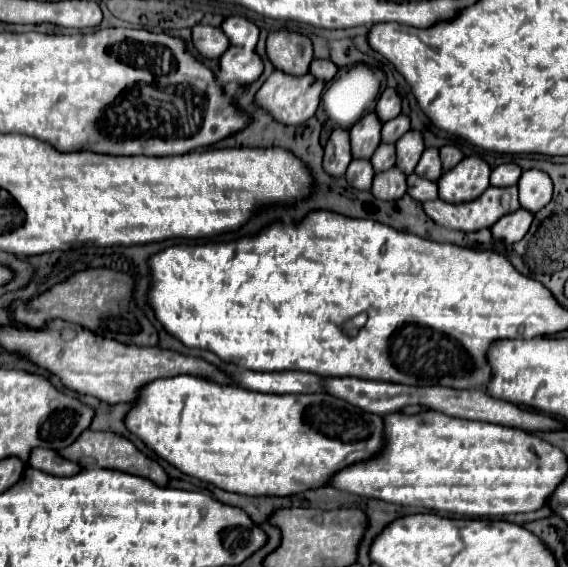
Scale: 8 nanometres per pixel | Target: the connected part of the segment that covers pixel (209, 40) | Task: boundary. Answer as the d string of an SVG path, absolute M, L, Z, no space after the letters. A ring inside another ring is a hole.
M195 25L193 27L193 45L199 49L201 55L205 55L209 59L217 59L219 55L223 55L223 51L227 51L229 39L219 27Z

